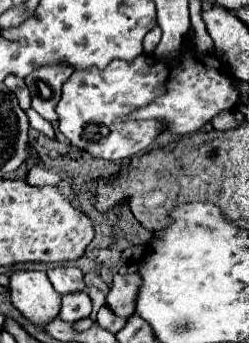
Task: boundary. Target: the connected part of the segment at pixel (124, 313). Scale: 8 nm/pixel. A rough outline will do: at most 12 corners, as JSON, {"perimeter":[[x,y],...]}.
{"perimeter":[[137,273],[115,275],[107,307],[125,319],[133,315]]}

